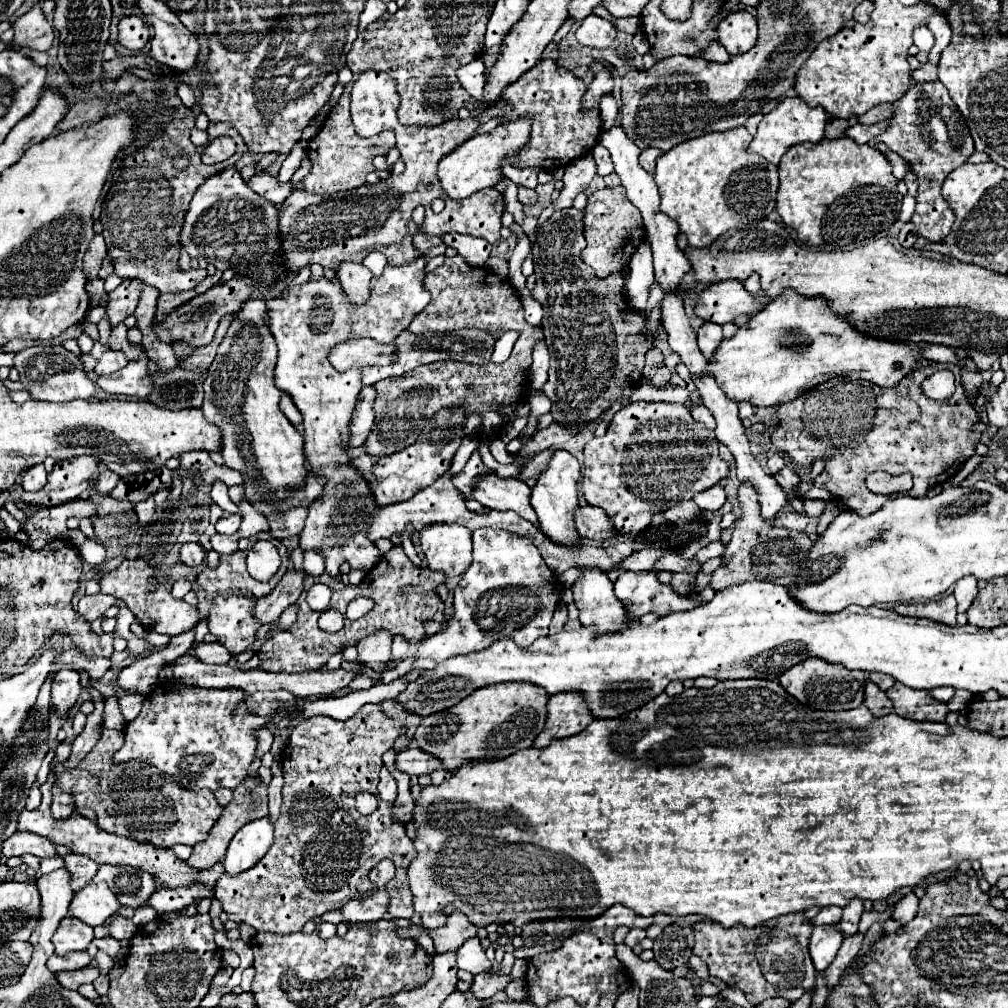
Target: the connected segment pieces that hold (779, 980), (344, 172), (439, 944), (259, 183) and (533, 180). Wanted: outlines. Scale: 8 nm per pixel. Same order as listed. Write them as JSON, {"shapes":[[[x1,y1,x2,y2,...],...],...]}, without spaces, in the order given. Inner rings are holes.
{"shapes":[[[802,911,782,915,754,929,726,929,710,919,702,919,692,925,696,941,692,953,706,961,710,975,720,977,728,987,744,991,752,1005,770,997,800,997,806,989,814,989,816,969,808,953,808,937,812,929,812,921,806,919]],[[352,81,344,87,344,93,340,101,332,107,330,115,326,117,320,133,308,141,306,153,312,163,310,173,302,179,302,189,308,193,338,193,338,191,350,191,356,187,362,187,366,181,366,175,374,171,374,157,386,155,394,147,394,133,382,133,370,139,358,137,352,123,350,123,350,89]],[[462,921,458,925,446,923,444,927,430,931,430,937,434,939,434,947,438,953,458,951,458,947,462,947,462,943,474,935,476,935,476,925,472,925,468,921]],[[260,171,260,173,252,175,252,177,248,179,248,187,250,187,254,193,266,197,266,199,268,199,270,203,274,203,274,205,282,203,282,199,286,199,286,197,290,195,290,191,292,191,290,183,280,185,280,183,276,181,276,177,268,175,266,171]],[[504,161,504,165,502,165,504,169,504,175,508,177,508,179,512,179,516,185,526,185,526,187,536,187,536,183,538,183,538,173,540,173,540,167,536,167,536,169,532,169,532,167,528,167,528,169,518,169,518,167,512,167,508,161]]]}

